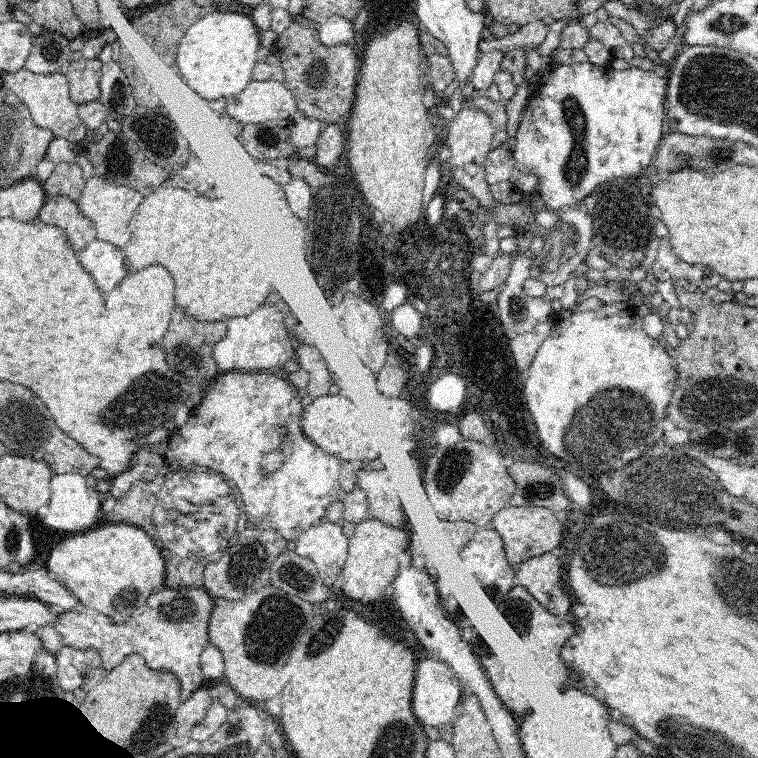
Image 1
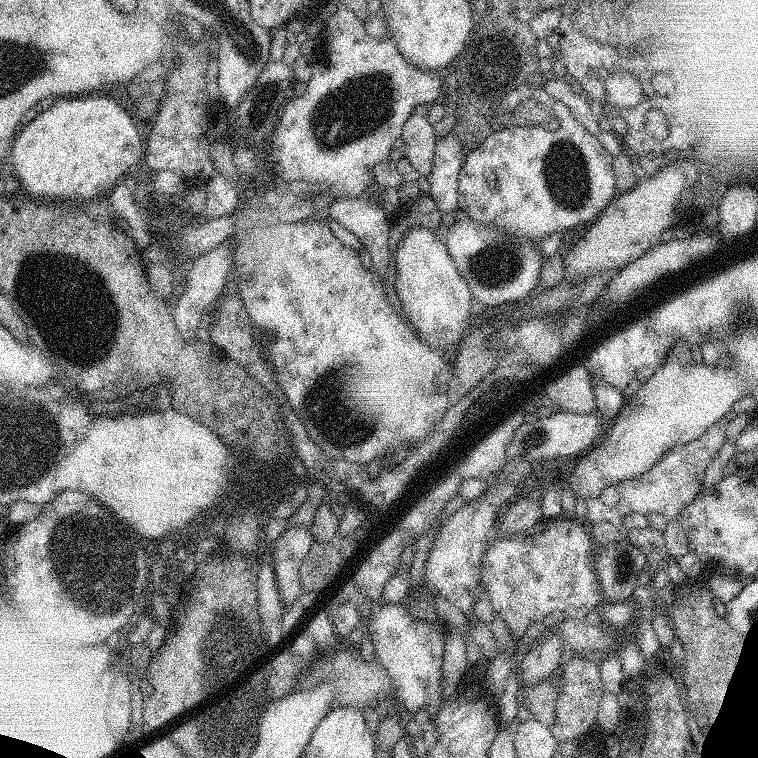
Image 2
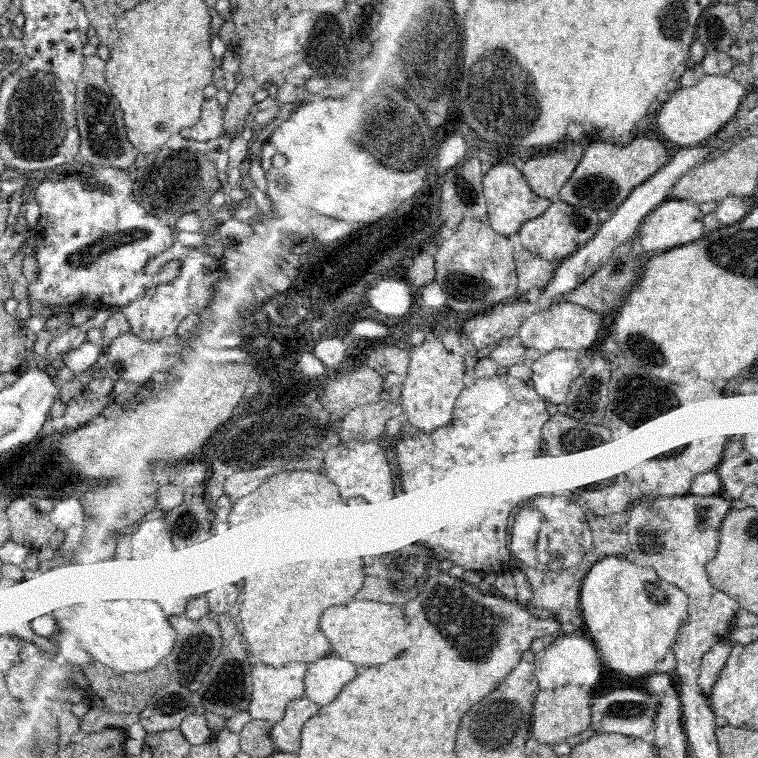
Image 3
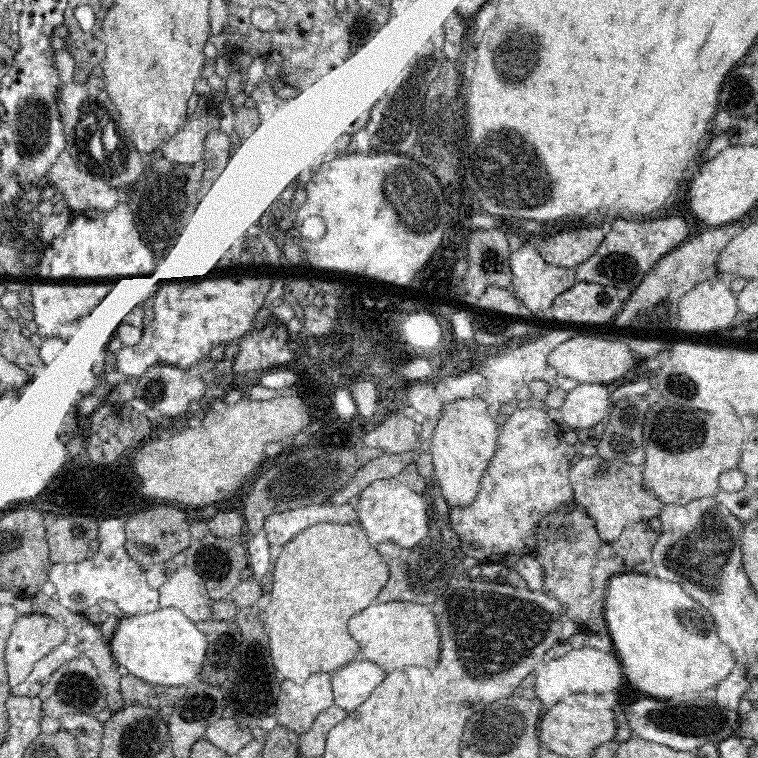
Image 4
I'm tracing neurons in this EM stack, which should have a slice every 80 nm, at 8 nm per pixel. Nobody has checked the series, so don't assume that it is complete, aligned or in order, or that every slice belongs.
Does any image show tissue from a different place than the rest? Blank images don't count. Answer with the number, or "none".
2

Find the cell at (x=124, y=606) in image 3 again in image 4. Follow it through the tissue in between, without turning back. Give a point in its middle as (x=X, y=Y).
(x=165, y=648)

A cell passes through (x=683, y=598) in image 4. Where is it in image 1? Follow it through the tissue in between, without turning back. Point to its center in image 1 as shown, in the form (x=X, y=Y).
(x=112, y=569)

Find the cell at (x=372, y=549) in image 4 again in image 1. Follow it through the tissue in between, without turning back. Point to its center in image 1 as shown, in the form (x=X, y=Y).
(x=224, y=267)

